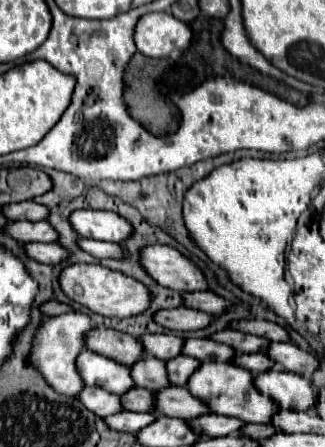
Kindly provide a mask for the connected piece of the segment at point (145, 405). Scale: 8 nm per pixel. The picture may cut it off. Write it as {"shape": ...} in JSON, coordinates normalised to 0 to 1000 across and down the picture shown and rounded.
{"shape":[[[406,866],[369,888],[369,897],[375,897],[375,915],[388,915],[388,919],[449,919],[449,924],[474,919],[468,875],[455,875],[455,870]]]}

